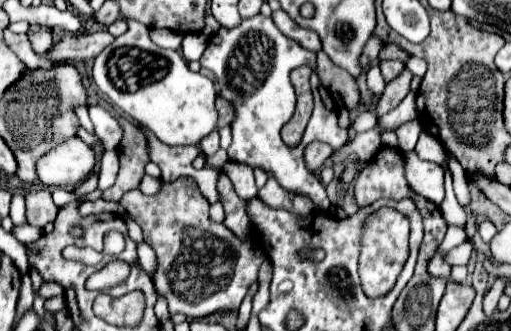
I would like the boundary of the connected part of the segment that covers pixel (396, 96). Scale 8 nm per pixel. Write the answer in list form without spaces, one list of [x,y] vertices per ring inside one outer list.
[[[403,69],[401,77],[393,79],[393,81],[385,87],[383,95],[379,97],[379,101],[377,101],[377,105],[375,105],[375,109],[377,109],[377,117],[389,113],[391,109],[395,109],[395,107],[405,99],[405,95],[409,93],[411,77],[413,77],[413,75],[411,75],[407,69]]]

